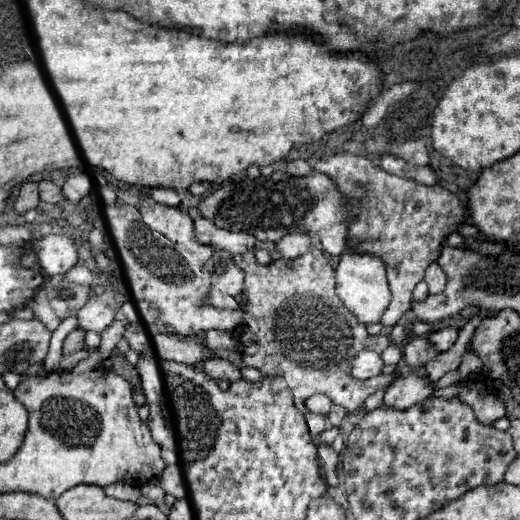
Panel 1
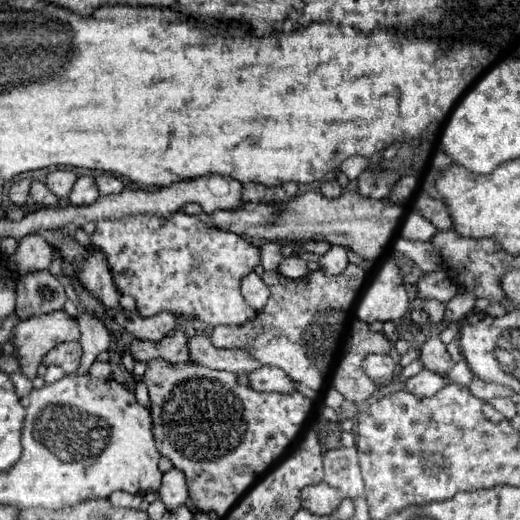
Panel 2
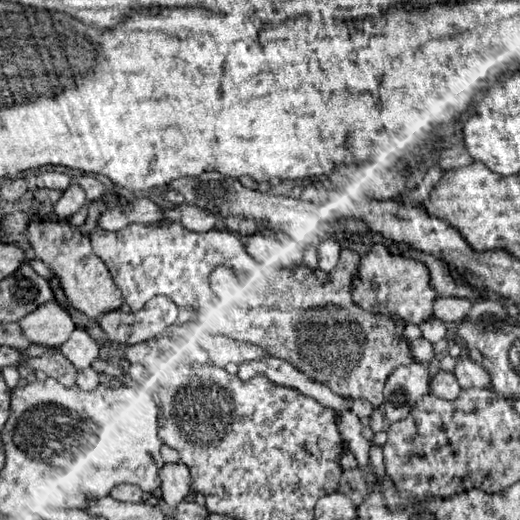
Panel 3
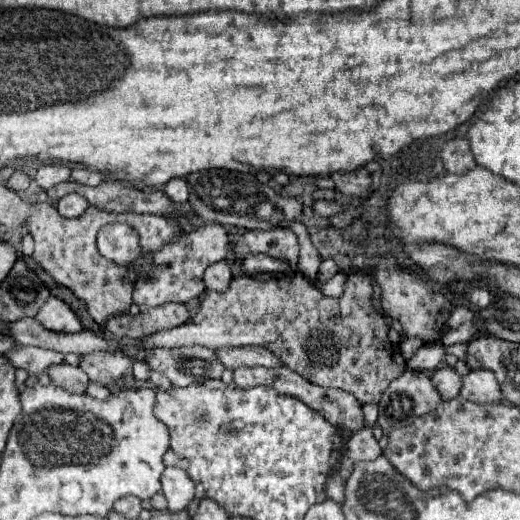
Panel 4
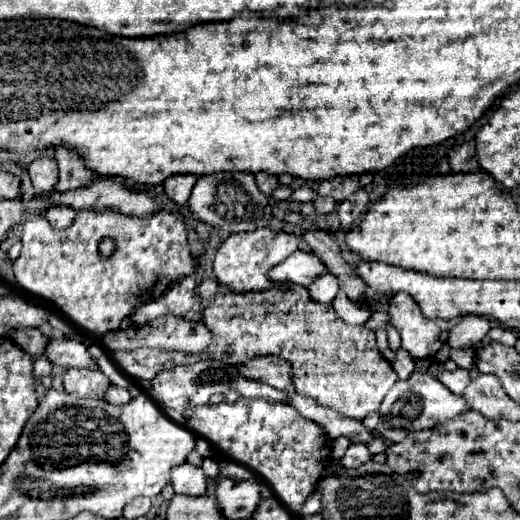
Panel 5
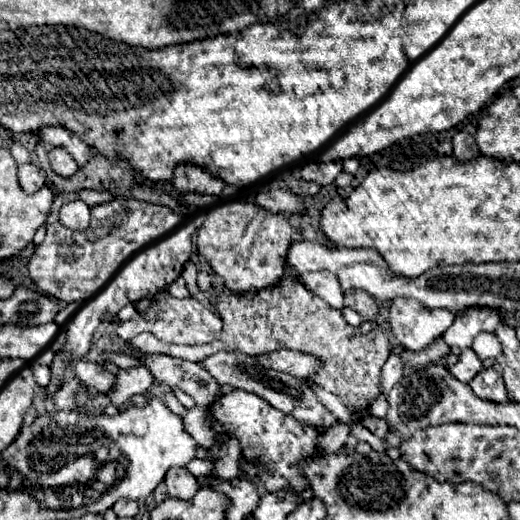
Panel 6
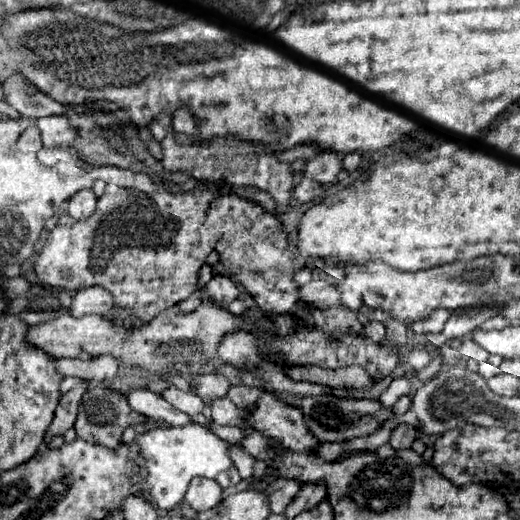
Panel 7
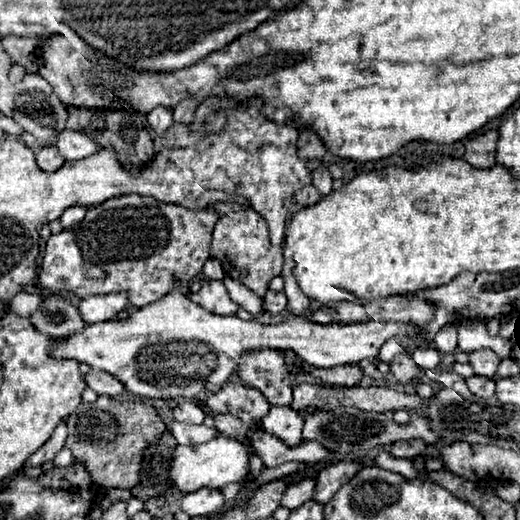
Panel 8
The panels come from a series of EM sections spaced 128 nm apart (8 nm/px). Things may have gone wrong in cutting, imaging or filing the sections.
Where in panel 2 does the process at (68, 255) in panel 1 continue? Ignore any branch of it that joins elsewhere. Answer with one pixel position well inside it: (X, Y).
(33, 254)

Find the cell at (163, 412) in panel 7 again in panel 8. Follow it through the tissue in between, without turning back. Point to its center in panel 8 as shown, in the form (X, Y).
(186, 434)

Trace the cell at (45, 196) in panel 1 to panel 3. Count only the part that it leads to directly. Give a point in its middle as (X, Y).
(45, 195)

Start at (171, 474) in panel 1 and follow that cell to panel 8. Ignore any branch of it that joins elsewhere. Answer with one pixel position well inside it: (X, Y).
(205, 501)

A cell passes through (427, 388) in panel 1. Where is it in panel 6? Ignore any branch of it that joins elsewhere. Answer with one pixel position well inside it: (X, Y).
(469, 364)

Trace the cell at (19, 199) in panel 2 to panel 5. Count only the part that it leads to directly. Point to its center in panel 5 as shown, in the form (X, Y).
(3, 184)

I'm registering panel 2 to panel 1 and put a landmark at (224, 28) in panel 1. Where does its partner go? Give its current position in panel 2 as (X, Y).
(243, 38)

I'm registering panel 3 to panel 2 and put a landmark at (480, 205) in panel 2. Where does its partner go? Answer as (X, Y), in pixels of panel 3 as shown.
(493, 207)

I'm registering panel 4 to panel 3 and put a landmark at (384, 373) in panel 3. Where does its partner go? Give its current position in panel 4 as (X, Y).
(380, 377)

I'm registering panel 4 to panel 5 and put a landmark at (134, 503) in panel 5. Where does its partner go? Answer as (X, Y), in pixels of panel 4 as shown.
(129, 509)

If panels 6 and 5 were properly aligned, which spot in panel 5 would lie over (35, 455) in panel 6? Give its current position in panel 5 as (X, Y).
(46, 458)

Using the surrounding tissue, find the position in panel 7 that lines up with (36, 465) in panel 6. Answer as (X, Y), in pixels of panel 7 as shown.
(54, 473)

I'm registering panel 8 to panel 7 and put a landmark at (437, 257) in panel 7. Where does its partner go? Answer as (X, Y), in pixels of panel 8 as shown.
(436, 269)

